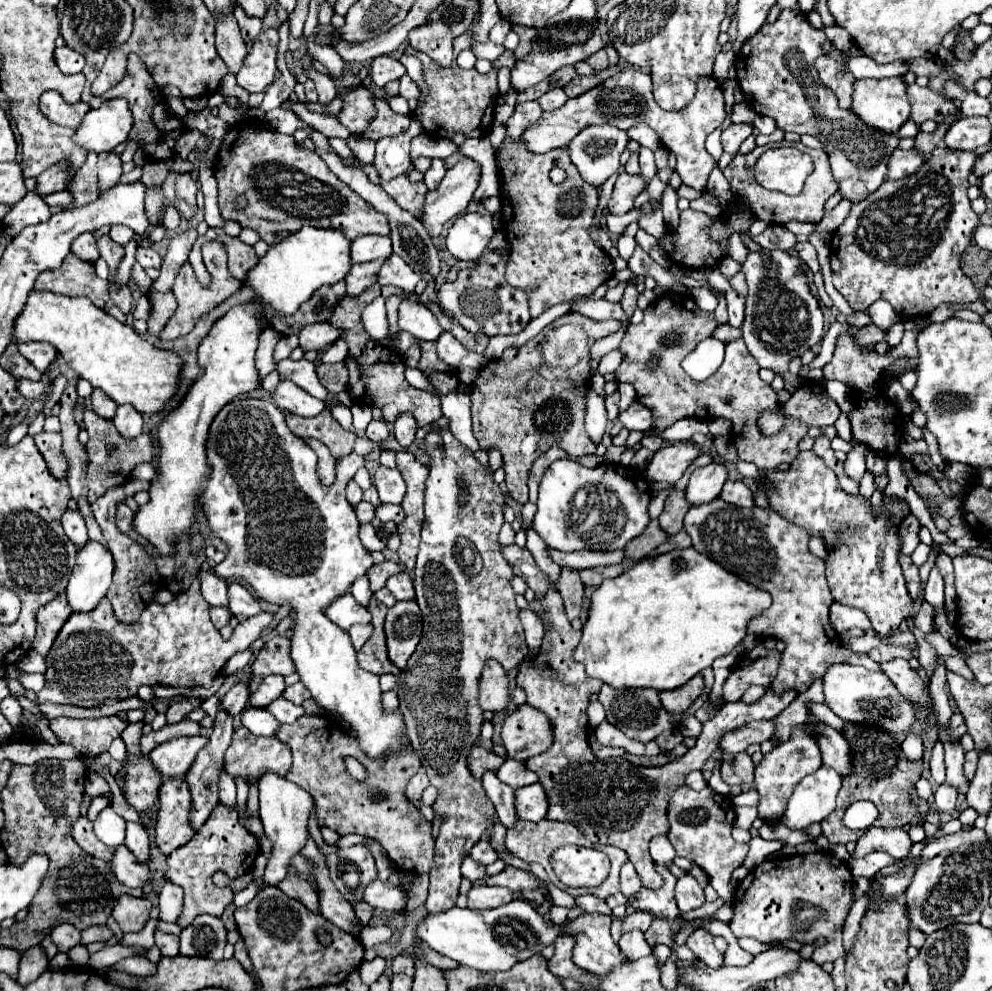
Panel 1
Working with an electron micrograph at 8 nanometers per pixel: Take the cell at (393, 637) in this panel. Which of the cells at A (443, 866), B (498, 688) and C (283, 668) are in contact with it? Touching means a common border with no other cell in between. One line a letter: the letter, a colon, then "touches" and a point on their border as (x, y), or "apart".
A: touches (421, 633)
B: apart
C: apart

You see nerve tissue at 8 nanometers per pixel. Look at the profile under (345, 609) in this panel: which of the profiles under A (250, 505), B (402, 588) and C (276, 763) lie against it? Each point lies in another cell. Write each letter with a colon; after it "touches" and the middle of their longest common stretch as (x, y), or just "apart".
A: touches (330, 619)
B: apart
C: apart

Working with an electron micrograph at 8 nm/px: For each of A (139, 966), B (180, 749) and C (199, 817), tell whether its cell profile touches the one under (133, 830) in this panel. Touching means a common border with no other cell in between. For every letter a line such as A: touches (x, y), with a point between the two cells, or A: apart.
A: apart
B: apart
C: apart

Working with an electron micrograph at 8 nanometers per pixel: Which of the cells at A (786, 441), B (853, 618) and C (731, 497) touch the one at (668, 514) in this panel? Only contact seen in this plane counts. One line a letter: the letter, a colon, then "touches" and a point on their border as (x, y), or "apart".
A: apart
B: apart
C: apart

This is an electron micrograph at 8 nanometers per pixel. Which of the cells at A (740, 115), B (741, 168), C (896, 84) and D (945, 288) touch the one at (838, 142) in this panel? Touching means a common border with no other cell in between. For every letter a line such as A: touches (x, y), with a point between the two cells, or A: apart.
A: touches (751, 107)
B: touches (831, 171)
C: touches (871, 125)
D: touches (871, 193)

